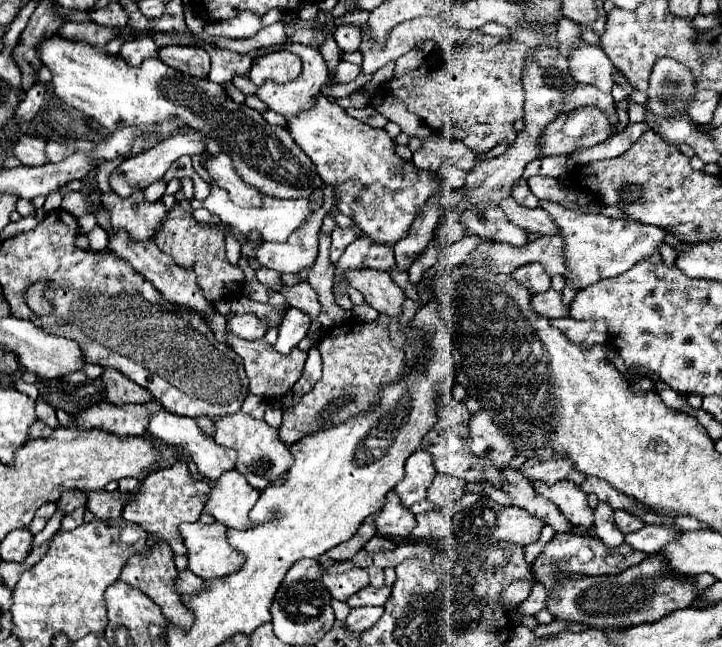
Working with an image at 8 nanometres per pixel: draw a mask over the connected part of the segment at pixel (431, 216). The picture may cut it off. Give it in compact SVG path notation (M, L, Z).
M442 191L430 199L426 209L412 223L408 235L404 239L400 239L398 243L394 243L394 251L396 251L394 269L396 271L408 271L410 265L414 263L414 259L418 257L418 253L422 253L426 249L426 245L434 239L434 229L440 219L440 195L442 195Z

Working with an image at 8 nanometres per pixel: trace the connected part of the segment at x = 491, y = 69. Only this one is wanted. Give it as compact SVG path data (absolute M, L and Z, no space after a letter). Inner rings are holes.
M504 41L486 51L456 47L446 53L446 61L436 69L420 65L414 71L394 75L386 85L386 93L400 99L430 129L436 131L440 125L444 133L482 155L498 143L512 143L516 137L514 121L522 117L522 71L528 55L534 55L534 49L520 41Z

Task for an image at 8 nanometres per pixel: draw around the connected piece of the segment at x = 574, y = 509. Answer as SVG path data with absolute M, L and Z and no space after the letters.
M562 479L550 487L546 487L546 483L532 483L532 487L536 493L550 499L572 525L592 525L594 511L586 503L586 493L576 483Z

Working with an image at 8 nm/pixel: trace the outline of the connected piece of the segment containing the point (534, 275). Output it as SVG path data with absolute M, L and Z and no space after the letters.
M540 263L522 265L512 273L512 277L532 293L542 293L542 291L550 289L550 275L546 275L546 271Z

